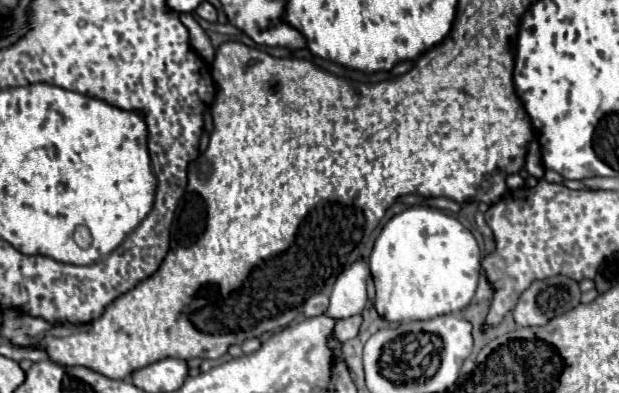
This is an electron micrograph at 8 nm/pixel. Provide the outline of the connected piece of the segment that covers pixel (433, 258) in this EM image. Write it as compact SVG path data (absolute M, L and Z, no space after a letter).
M411 207L395 215L377 237L369 269L375 281L375 309L391 323L425 321L463 311L477 289L481 253L469 229L433 207Z

